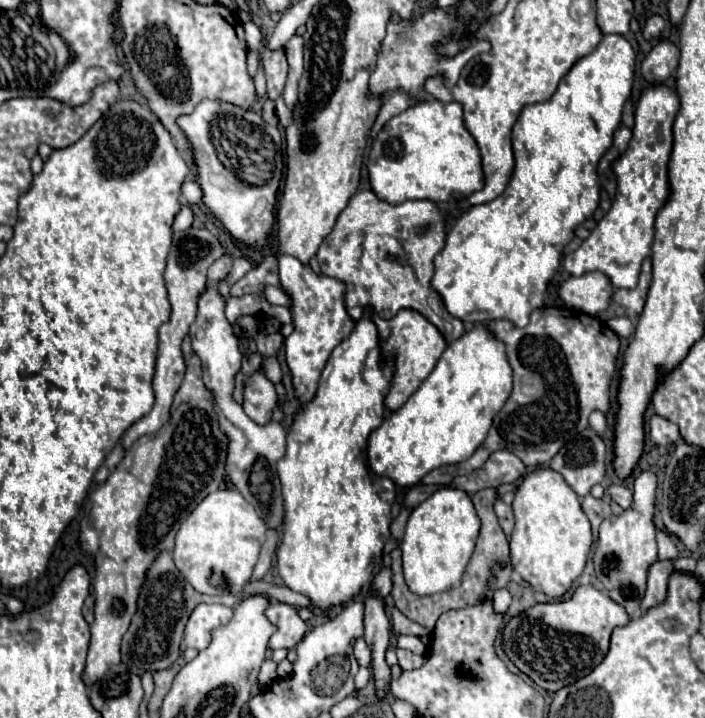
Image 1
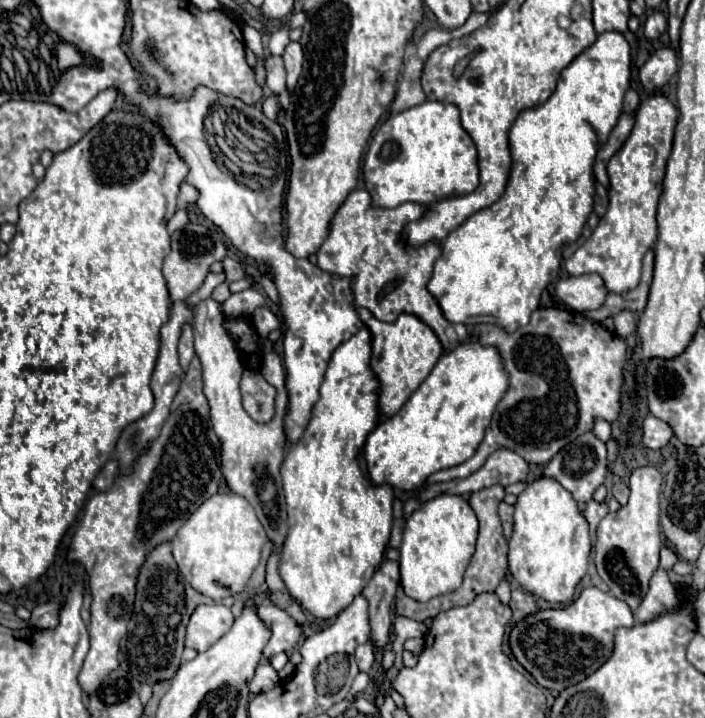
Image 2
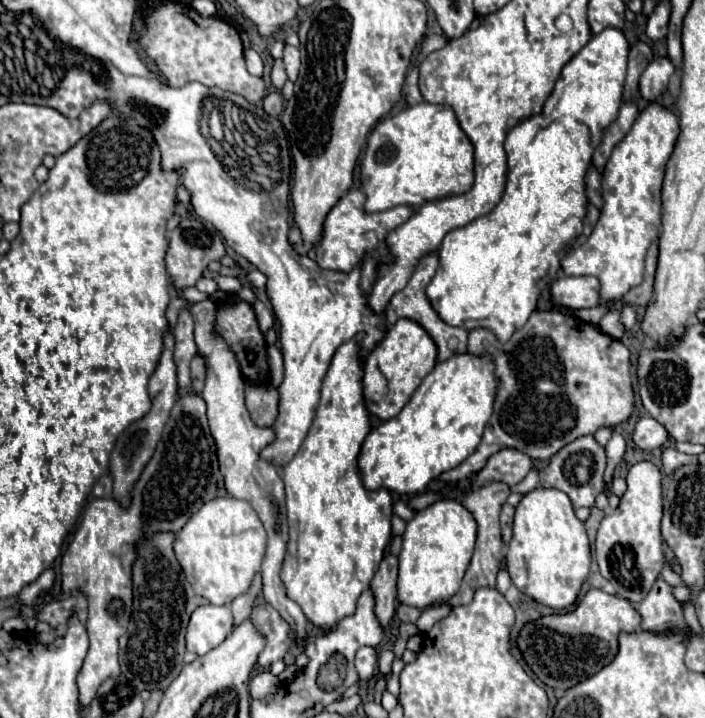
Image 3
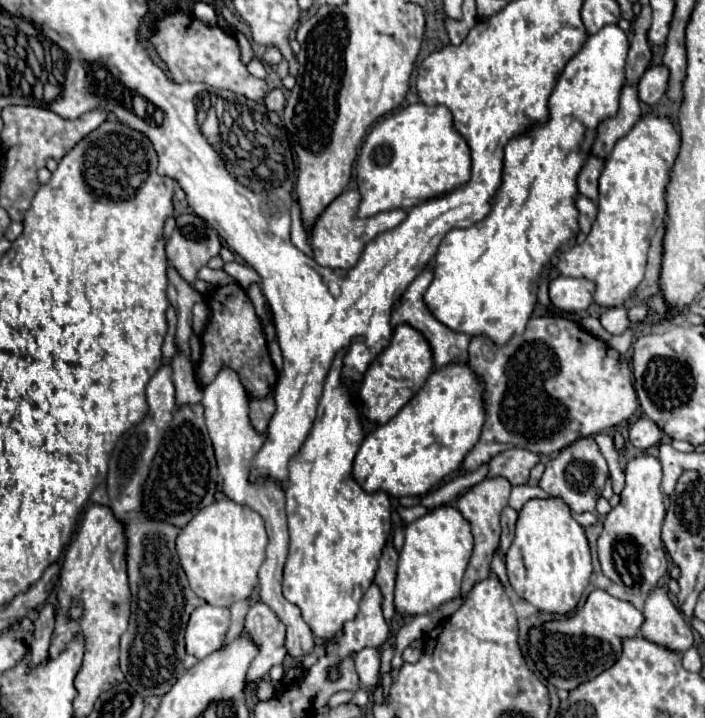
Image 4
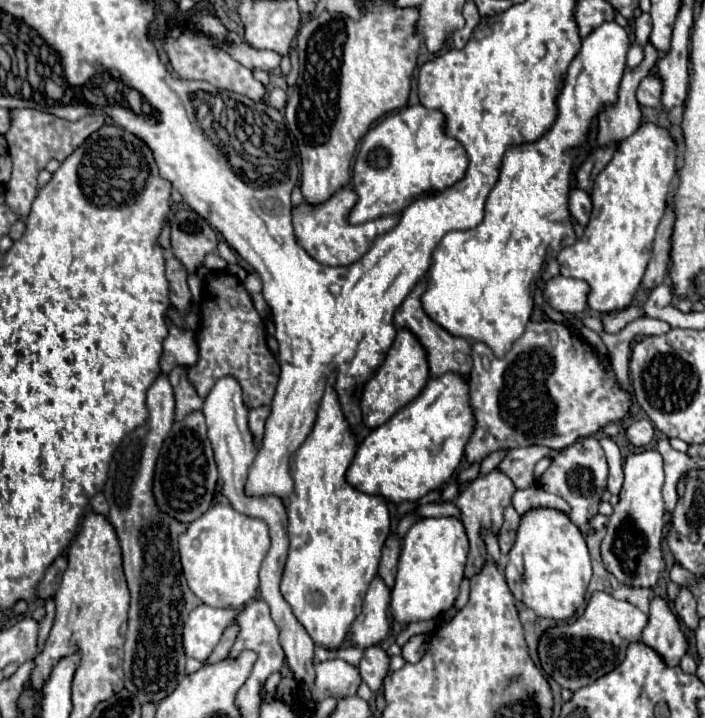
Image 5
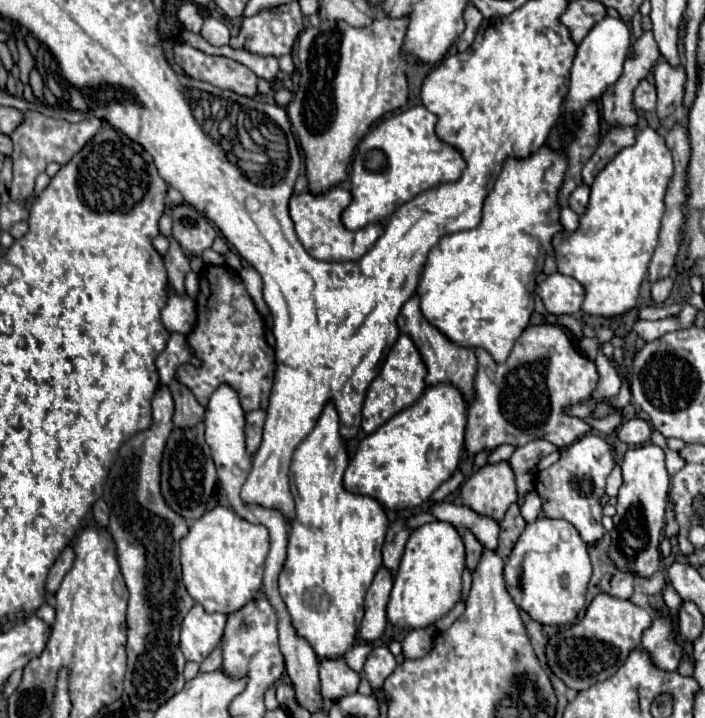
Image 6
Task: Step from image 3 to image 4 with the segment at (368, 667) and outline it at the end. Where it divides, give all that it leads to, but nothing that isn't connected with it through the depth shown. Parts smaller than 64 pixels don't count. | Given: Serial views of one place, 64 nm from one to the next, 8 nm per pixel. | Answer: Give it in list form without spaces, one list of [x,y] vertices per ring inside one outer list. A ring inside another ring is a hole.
[[[364,648],[356,656],[356,670],[364,686],[376,688],[380,684],[380,652],[378,648]]]

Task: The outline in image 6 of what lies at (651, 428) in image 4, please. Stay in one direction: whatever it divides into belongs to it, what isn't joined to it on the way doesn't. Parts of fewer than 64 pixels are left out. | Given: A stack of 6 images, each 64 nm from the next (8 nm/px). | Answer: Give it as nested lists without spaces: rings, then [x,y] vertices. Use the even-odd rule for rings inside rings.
[[[632,418],[624,424],[620,424],[620,428],[616,430],[618,438],[624,442],[624,444],[630,444],[630,446],[640,446],[640,444],[646,444],[650,440],[650,424],[640,420],[640,418]]]

